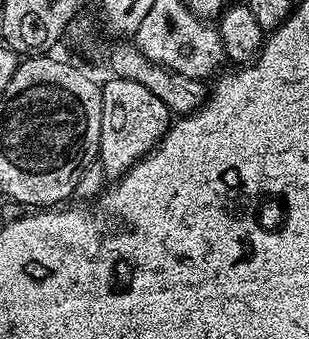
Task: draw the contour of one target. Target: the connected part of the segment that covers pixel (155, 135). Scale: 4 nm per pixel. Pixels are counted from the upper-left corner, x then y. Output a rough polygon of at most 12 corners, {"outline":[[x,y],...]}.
{"outline":[[133,80],[101,93],[97,160],[113,181],[156,147],[172,112]]}

